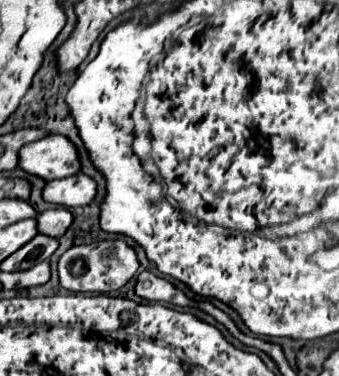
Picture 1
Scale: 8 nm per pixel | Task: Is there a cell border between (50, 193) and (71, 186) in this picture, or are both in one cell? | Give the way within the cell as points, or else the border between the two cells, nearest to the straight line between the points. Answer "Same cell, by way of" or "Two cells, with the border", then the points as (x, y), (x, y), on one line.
Same cell, by way of (60, 185)

